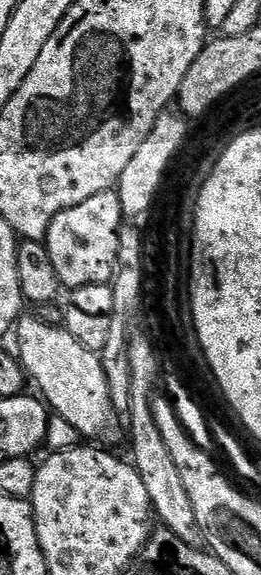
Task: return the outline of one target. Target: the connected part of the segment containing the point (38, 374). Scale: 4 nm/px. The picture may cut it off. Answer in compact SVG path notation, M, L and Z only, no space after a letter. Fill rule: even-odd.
M26 313L16 324L18 351L23 371L39 387L41 398L55 416L58 415L74 431L87 435L94 441L116 419L114 406L110 403L108 381L104 377L99 352L84 349L65 327L53 327L39 319L37 314Z

